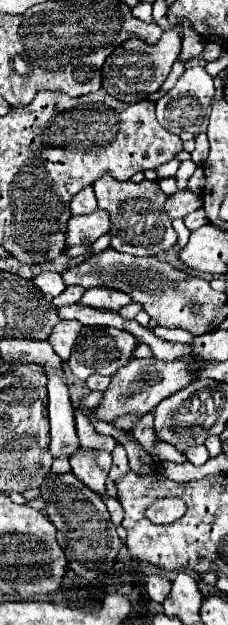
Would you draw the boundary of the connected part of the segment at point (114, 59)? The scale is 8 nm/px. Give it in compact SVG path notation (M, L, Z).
M175 29L163 31L157 45L147 45L141 39L127 39L107 57L103 65L103 89L125 103L143 101L161 89L179 53L181 53L181 37Z

